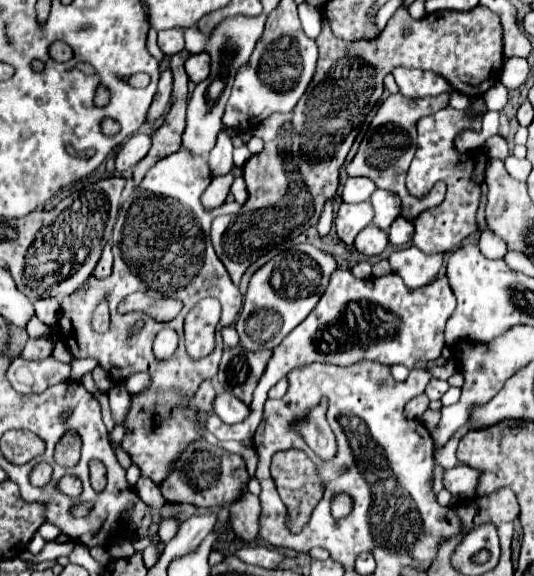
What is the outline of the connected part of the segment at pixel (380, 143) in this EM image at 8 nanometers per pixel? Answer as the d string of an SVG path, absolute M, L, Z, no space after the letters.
M446 91L442 95L432 95L430 99L406 99L400 93L390 95L384 103L380 103L380 107L378 107L378 111L376 111L376 115L374 115L360 147L358 147L358 153L354 155L354 159L346 167L348 177L368 177L376 183L378 189L384 189L384 191L390 191L390 193L398 195L400 201L402 201L400 215L406 217L408 221L416 219L418 213L422 213L430 207L438 207L438 203L442 203L444 193L446 193L446 183L438 181L434 185L434 189L428 193L428 197L414 199L406 191L404 179L406 179L406 171L410 167L412 155L416 151L416 123L418 123L418 119L444 109L448 105L446 99L450 99L450 93L452 91Z

